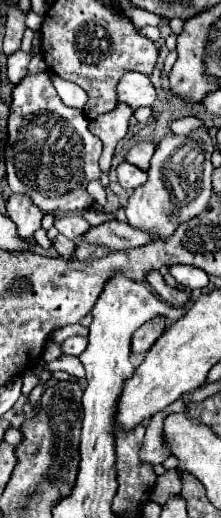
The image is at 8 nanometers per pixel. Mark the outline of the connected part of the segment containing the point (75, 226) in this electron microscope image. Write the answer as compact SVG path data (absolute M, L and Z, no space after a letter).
M76 214L60 216L58 220L54 220L54 226L58 228L60 234L64 234L70 240L78 240L90 228L90 224L82 216L76 216Z

